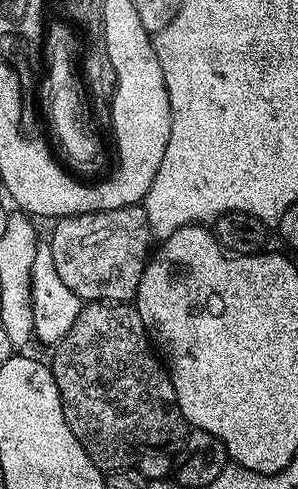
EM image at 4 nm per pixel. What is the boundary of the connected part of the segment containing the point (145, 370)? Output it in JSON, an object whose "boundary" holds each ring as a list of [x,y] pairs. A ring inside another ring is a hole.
{"boundary":[[[104,300],[86,301],[75,324],[71,324],[71,332],[67,332],[67,336],[56,343],[54,350],[57,351],[53,354],[51,369],[59,388],[65,419],[87,456],[91,456],[91,460],[102,472],[132,467],[145,450],[173,452],[185,445],[191,427],[179,408],[168,369],[155,353],[154,343],[136,305]]]}

